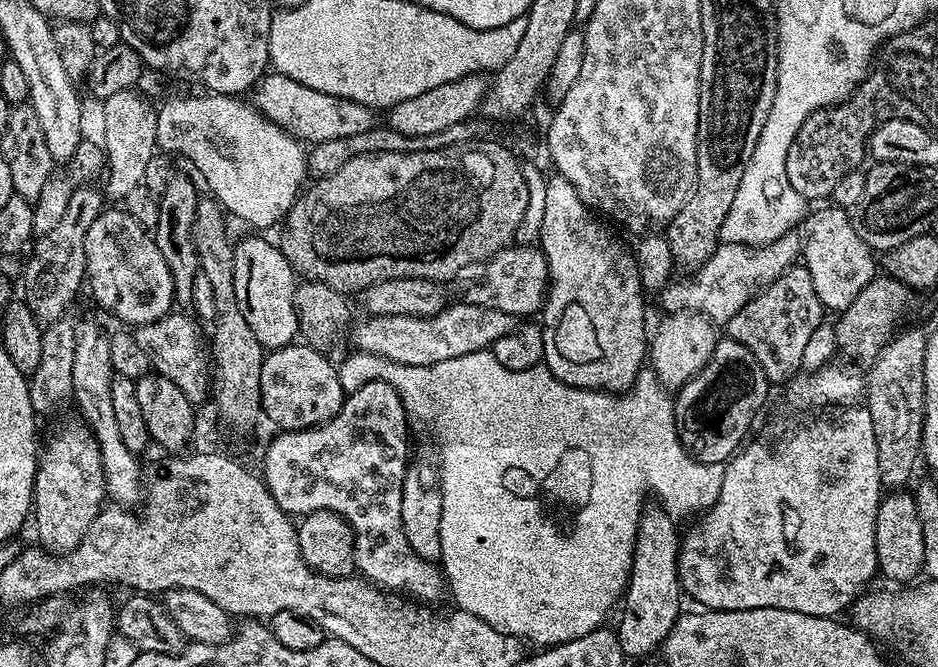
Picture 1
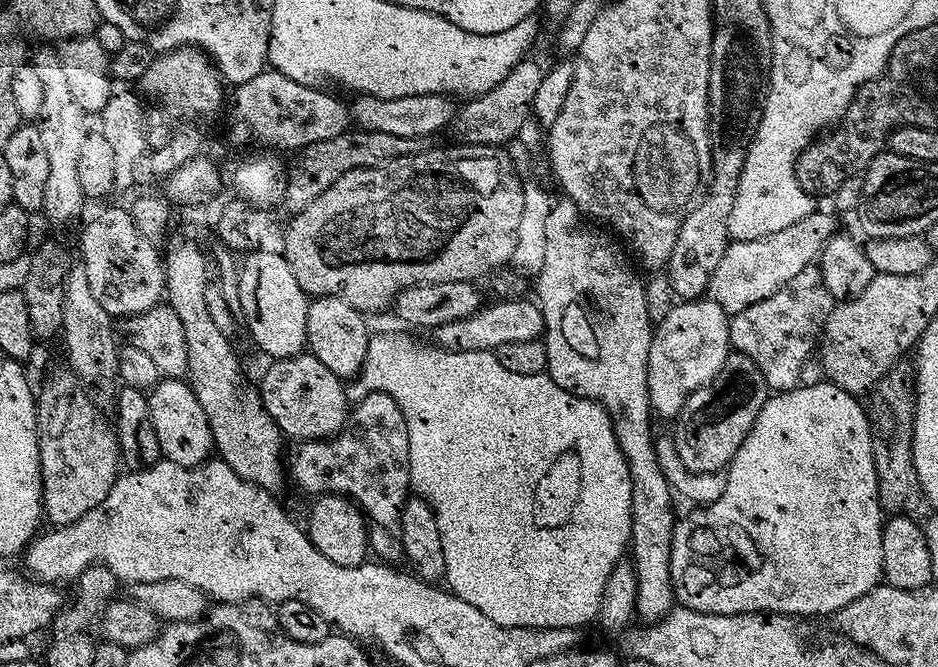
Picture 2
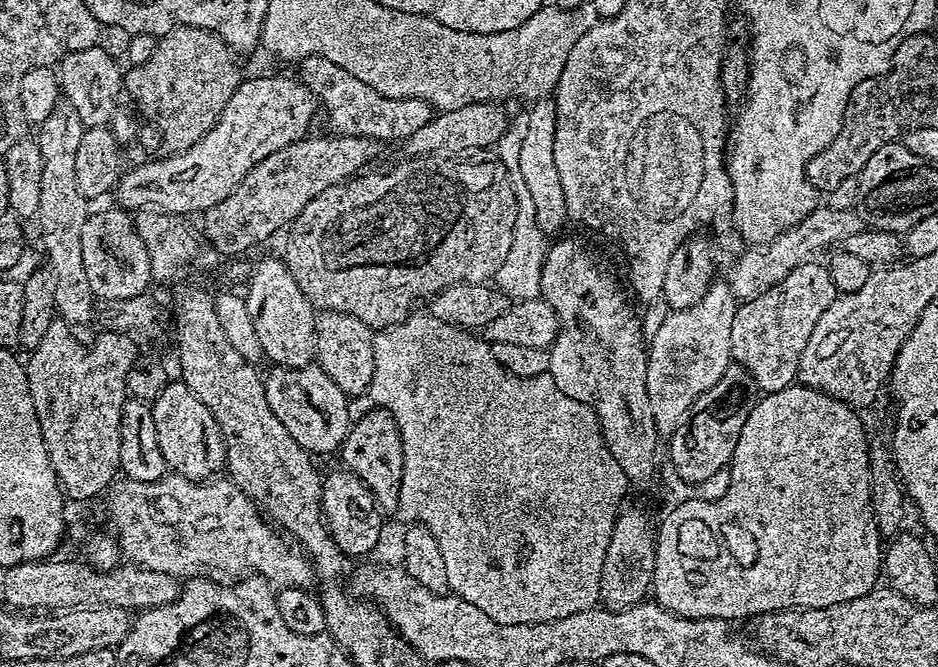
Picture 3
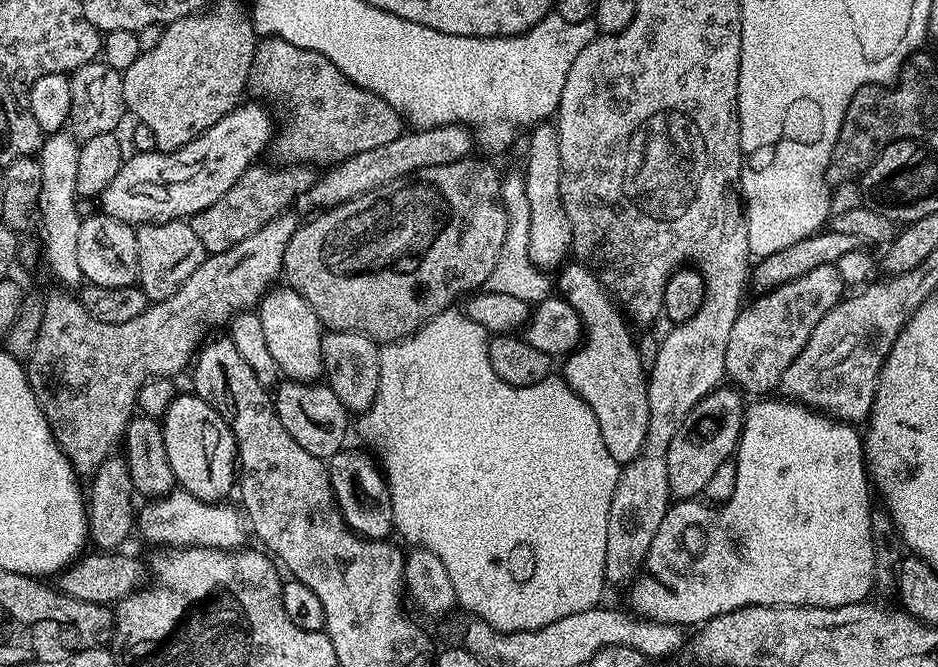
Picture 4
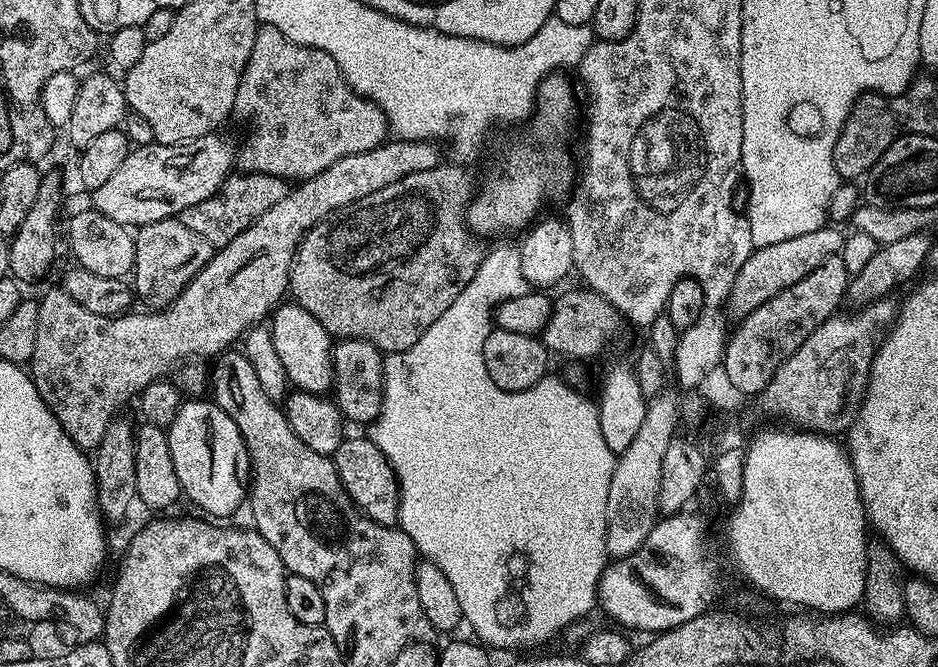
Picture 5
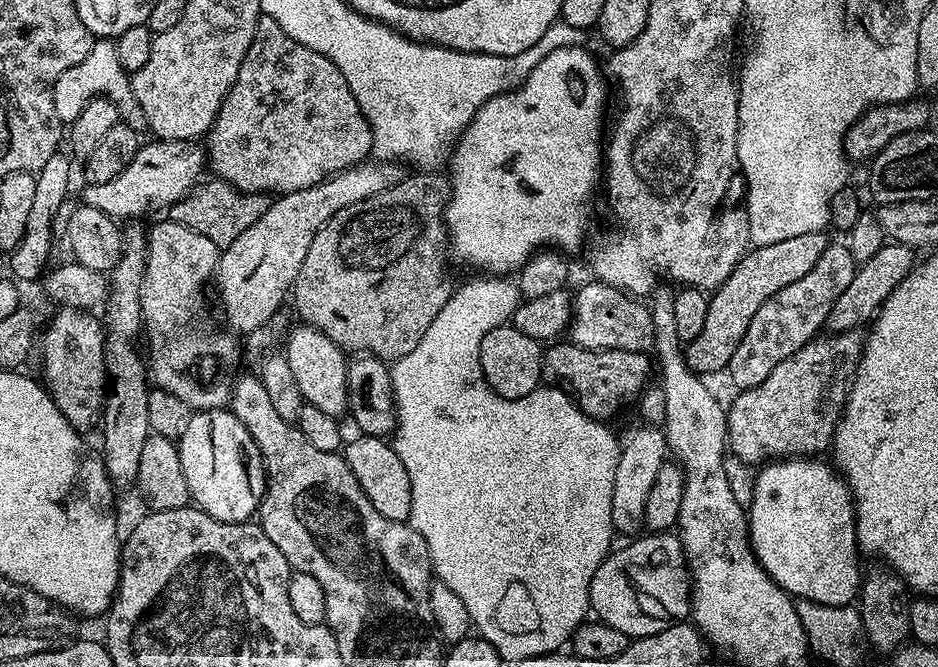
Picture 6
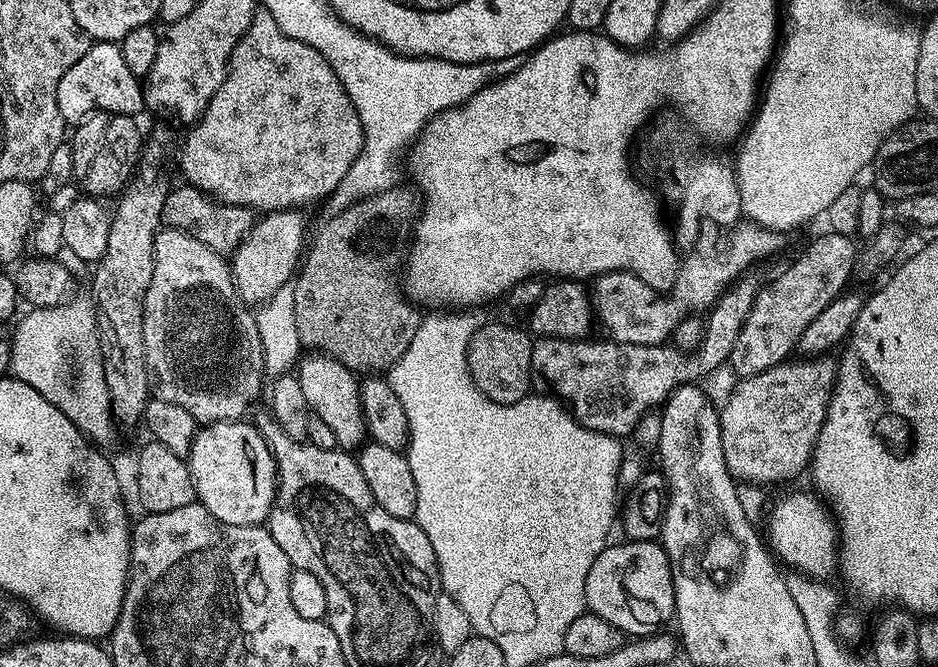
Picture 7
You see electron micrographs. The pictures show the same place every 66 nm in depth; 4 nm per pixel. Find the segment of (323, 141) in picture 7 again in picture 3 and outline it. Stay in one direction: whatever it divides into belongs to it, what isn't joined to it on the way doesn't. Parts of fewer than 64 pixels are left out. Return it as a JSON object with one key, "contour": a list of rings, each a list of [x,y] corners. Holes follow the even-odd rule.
{"contour":[[[307,56],[299,61],[298,68],[300,83],[316,96],[323,111],[324,108],[328,111],[328,124],[332,127],[329,129],[337,136],[361,136],[381,142],[403,142],[433,118],[434,110],[426,102],[386,98],[386,94],[378,94],[374,86],[366,86],[362,78],[354,78],[350,70],[342,70],[342,66],[330,62],[330,58],[325,56]]]}

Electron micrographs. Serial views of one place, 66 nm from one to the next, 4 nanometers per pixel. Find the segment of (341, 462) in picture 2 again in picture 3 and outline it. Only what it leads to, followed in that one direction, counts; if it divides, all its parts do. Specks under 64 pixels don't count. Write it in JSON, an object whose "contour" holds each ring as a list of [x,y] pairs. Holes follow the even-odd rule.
{"contour":[[[372,410],[369,416],[355,421],[340,447],[338,459],[343,467],[353,472],[372,491],[381,509],[399,509],[402,486],[402,438],[394,418],[383,410]]]}

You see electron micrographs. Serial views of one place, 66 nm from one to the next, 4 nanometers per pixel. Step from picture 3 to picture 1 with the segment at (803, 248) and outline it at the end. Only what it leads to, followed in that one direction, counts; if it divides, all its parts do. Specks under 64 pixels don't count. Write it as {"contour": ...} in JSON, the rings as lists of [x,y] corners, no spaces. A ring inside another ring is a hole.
{"contour":[[[793,230],[787,232],[774,242],[769,244],[761,244],[759,246],[749,246],[746,244],[729,244],[721,242],[716,245],[712,257],[704,263],[701,268],[695,269],[691,273],[689,280],[680,281],[678,278],[673,279],[663,292],[659,293],[658,300],[665,308],[665,313],[674,312],[701,312],[703,316],[707,316],[713,324],[717,326],[727,325],[730,318],[734,318],[734,314],[738,314],[738,310],[742,310],[742,306],[746,306],[746,302],[750,302],[750,298],[754,298],[763,288],[768,288],[776,281],[787,268],[793,267],[801,259],[802,256],[802,236],[799,231]]]}

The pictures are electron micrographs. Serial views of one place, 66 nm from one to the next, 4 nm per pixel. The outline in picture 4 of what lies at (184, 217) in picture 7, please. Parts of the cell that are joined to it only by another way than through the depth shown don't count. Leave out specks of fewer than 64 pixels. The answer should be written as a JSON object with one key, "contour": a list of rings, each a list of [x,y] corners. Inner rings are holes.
{"contour":[[[257,162],[247,168],[242,178],[238,178],[238,182],[234,182],[234,186],[230,186],[230,190],[226,190],[226,194],[214,202],[214,206],[206,206],[206,210],[191,217],[192,229],[194,234],[198,234],[198,242],[202,242],[205,253],[225,252],[238,246],[242,238],[250,238],[250,234],[262,230],[266,222],[285,215],[291,209],[288,207],[299,196],[301,199],[311,191],[318,179],[317,173],[312,173],[308,169],[311,167],[304,162],[291,162],[281,168],[271,168],[264,163]]]}

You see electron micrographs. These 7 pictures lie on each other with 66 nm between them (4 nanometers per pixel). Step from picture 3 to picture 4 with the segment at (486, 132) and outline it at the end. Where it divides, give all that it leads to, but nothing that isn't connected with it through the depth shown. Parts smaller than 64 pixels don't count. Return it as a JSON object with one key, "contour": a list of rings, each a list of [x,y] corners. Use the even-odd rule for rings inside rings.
{"contour":[[[463,124],[405,130],[401,136],[394,138],[394,142],[385,142],[382,146],[374,146],[374,150],[362,150],[362,154],[333,163],[332,170],[325,176],[321,175],[313,184],[311,191],[306,194],[306,200],[317,204],[315,207],[320,210],[333,208],[336,204],[345,204],[347,200],[358,198],[364,192],[373,192],[390,182],[401,180],[426,166],[442,166],[463,160],[471,153],[468,152],[471,148],[474,148],[474,136]]]}

